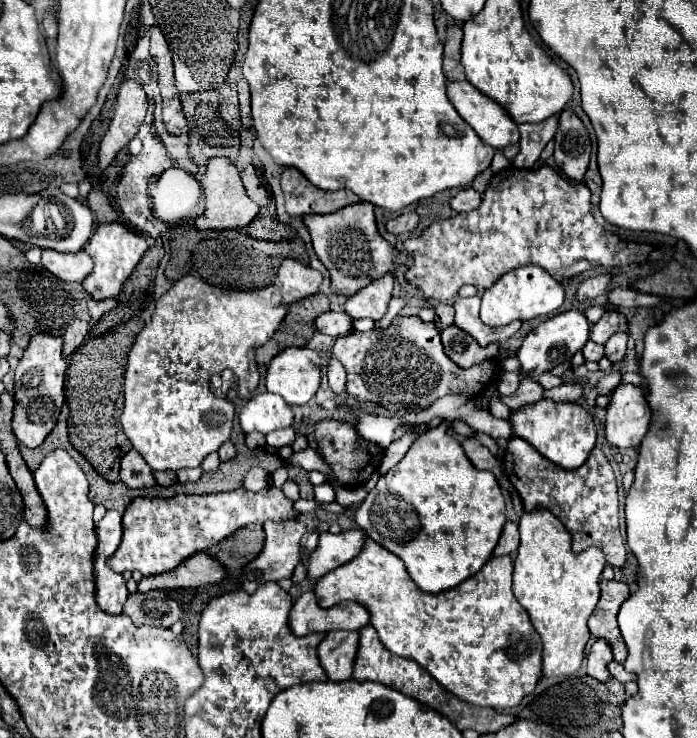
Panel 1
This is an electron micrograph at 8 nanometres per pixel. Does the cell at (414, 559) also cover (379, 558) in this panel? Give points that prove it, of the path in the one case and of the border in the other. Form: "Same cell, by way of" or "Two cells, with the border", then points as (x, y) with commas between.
Two cells, with the border (367, 537), (370, 537), (375, 543), (380, 544), (381, 547), (386, 548), (387, 551), (392, 552), (400, 560), (403, 560), (410, 578), (418, 587)

